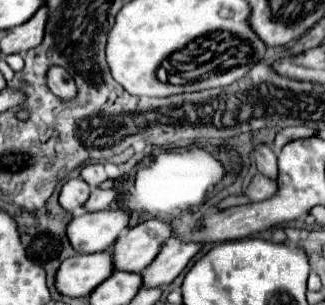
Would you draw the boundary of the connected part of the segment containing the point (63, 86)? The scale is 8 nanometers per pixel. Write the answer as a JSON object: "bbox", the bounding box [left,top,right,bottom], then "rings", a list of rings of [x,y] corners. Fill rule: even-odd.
{"bbox":[47,66,77,100],"rings":[[[51,66],[47,70],[47,86],[59,100],[73,100],[77,94],[73,76],[59,66]]]}

